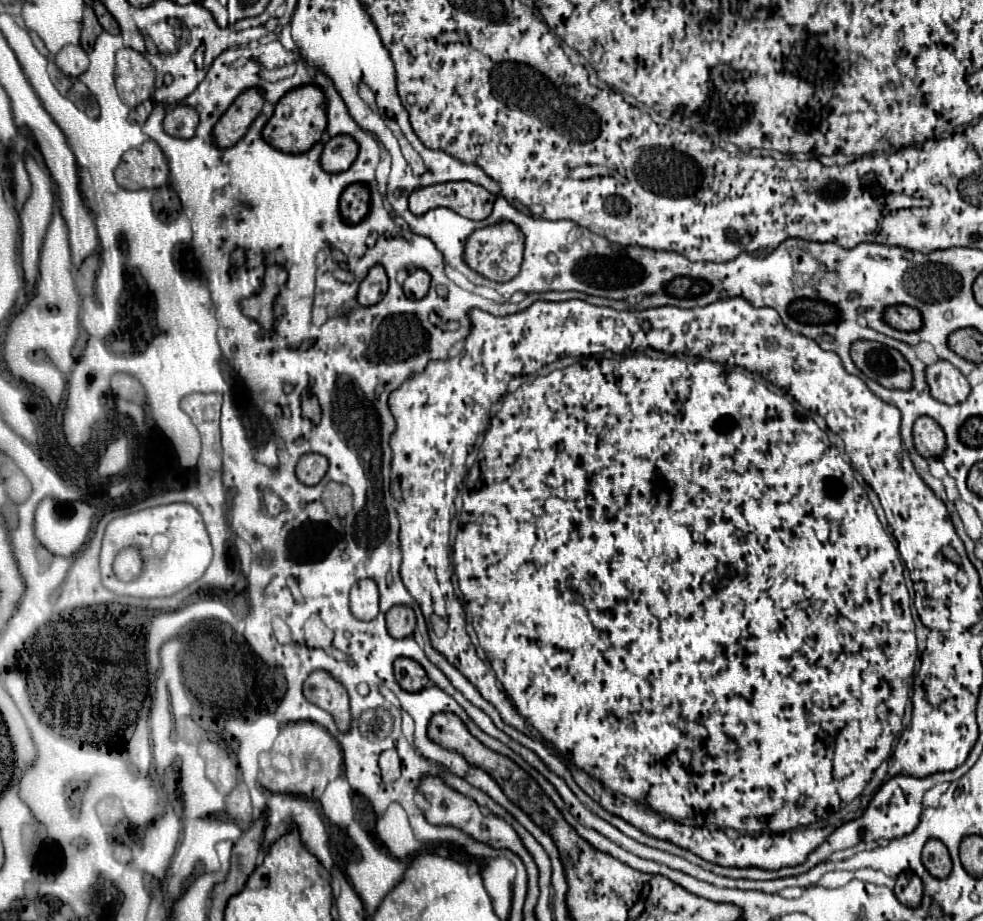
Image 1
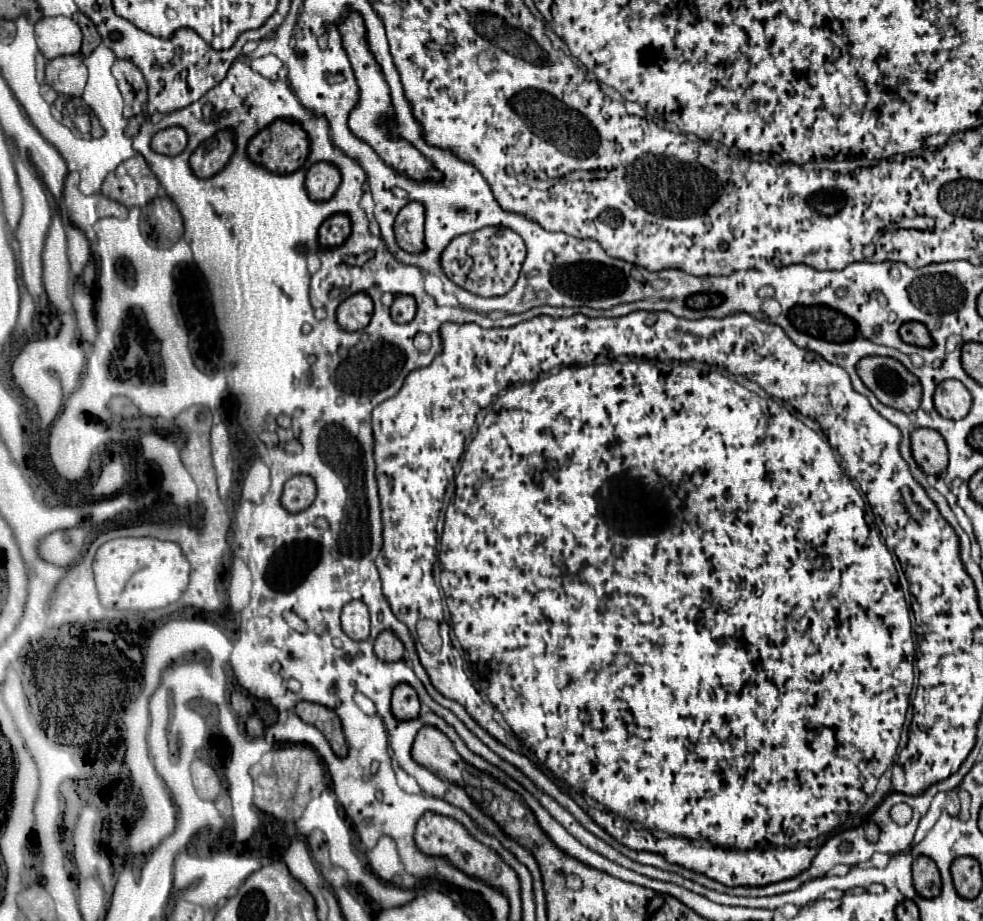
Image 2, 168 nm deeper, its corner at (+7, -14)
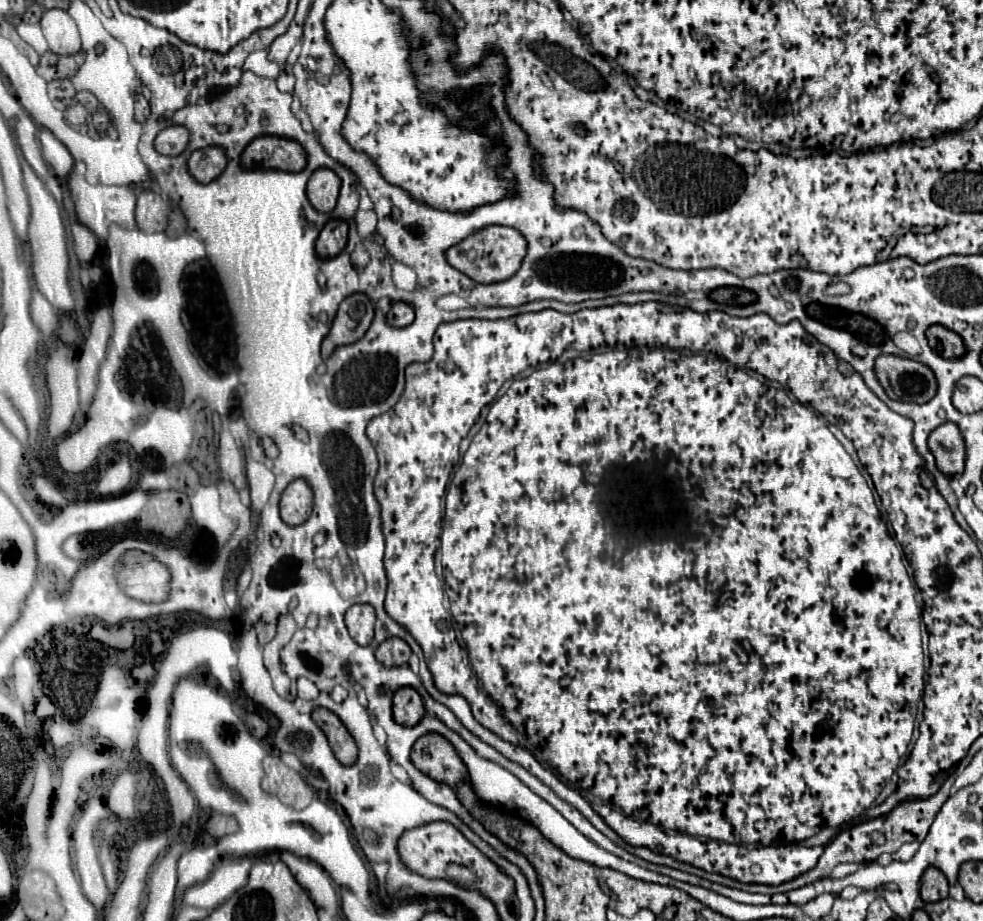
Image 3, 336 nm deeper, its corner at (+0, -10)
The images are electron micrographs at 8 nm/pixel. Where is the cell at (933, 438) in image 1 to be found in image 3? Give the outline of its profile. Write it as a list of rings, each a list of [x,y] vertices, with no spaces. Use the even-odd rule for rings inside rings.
[[[946,422],[930,432],[928,448],[936,458],[940,472],[954,476],[964,470],[964,440],[956,424]]]

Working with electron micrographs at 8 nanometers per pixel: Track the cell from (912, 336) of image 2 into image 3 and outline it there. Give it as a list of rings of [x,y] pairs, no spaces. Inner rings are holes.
[[[938,324],[930,326],[926,330],[926,338],[928,338],[930,348],[942,358],[958,358],[964,354],[962,338],[944,326],[938,326]]]

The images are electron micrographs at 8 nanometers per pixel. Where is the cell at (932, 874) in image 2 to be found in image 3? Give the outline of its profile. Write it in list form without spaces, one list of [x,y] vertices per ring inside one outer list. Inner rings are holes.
[[[928,866],[924,870],[920,880],[920,896],[924,902],[938,902],[942,898],[948,898],[948,880],[938,868]]]

